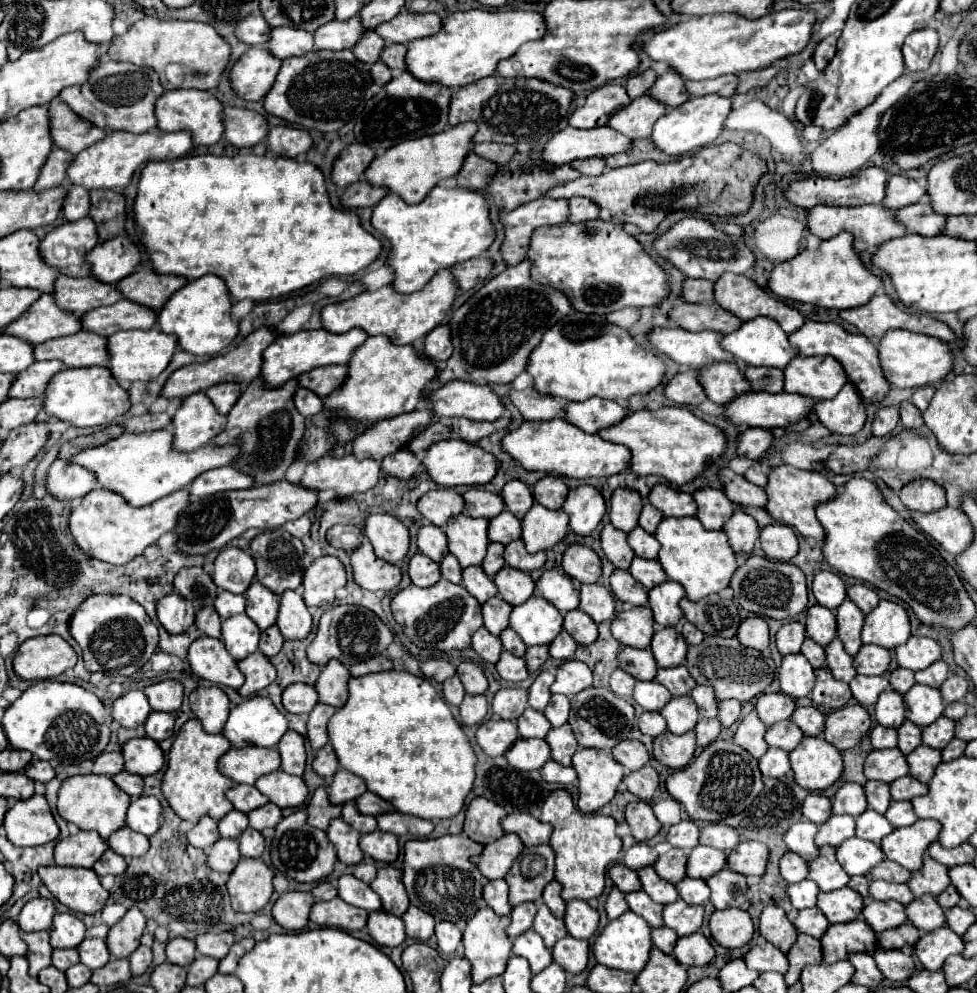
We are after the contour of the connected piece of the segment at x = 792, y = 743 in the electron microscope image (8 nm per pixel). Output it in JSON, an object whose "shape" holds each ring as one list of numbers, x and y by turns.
{"shape":[[791,719,771,725,765,733,767,745,769,747,779,747,783,751,793,751,801,743,801,739,803,739,803,733]]}

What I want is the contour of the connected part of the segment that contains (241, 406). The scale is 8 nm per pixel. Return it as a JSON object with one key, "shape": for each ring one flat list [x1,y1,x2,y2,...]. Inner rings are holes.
{"shape":[[257,377,239,397,235,409,227,415,227,427,213,439,215,445,231,445,241,439,241,457,235,467,255,479,255,485,267,485,283,479,283,473,297,459,299,443,305,435,305,417,295,409,293,397,299,387,297,379,283,383,283,387,269,389,265,381]]}

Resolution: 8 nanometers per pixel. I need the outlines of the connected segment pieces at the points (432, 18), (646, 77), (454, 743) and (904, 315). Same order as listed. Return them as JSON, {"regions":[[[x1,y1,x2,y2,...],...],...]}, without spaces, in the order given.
{"regions":[[[401,11,389,23,375,27,375,31,383,37,385,43,411,43,415,39,439,33,441,27,443,27,443,21,437,13,419,15,419,13]],[[647,69,643,75,629,77,627,83,625,83,629,97,635,99,635,97,641,97,641,95,647,95,647,89,651,89,651,85,655,83,655,77,657,77,657,73,653,69]],[[395,669,351,677,349,699,335,711,327,731,341,767,359,775,371,793,377,793,401,813,431,821,455,817,473,787,477,761,473,747,461,725,455,721,447,701,443,701,435,687,423,677]],[[879,293,879,295,871,297,871,301,861,305,861,307,839,311,839,315,841,315,841,319,849,321,851,325,855,325,867,337,883,337,883,333,887,333,889,329,907,329,907,331,913,331,913,333,925,333,925,335,937,337,937,339,947,341,947,343,955,343,955,335,949,329,949,325,945,325,945,323,941,323,941,321,937,321,931,315,925,315,925,313,901,311,899,305,889,295,885,295,885,293]]]}

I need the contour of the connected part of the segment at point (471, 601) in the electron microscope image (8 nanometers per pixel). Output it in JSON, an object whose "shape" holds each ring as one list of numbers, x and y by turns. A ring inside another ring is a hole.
{"shape":[[443,579,425,589,415,585,401,589,391,599,391,611,395,621,403,627,405,637,421,649,465,649,471,645,471,635,483,627,481,605,475,601,475,597,471,597,465,587]]}

